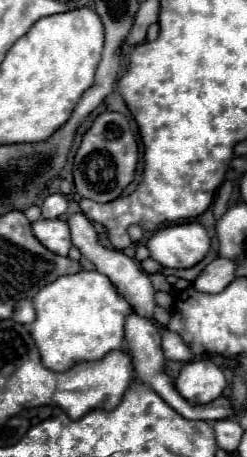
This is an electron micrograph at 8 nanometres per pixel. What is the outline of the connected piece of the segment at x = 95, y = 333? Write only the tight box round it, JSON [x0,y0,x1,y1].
[31,270,133,372]

